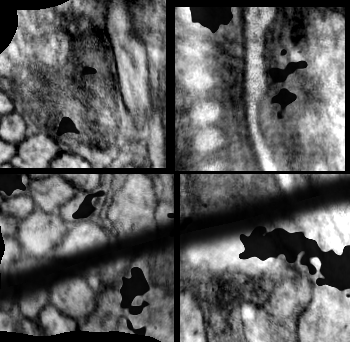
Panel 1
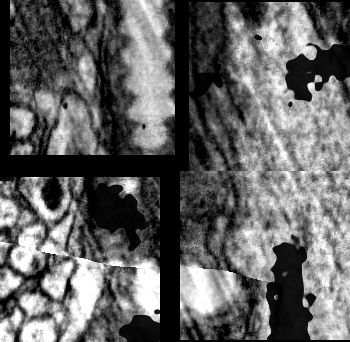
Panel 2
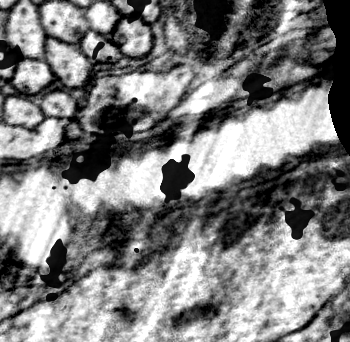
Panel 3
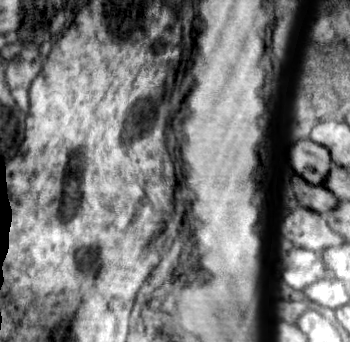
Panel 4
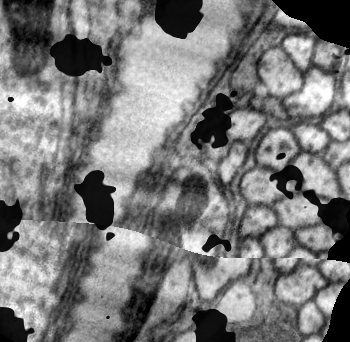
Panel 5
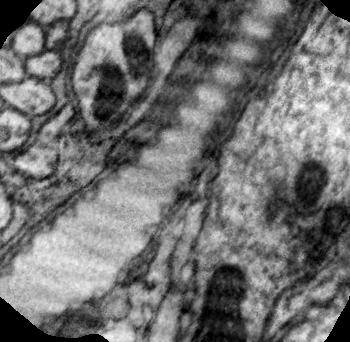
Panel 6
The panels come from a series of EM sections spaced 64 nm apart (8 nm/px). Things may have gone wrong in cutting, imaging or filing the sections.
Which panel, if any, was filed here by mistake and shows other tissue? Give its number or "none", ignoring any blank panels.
none

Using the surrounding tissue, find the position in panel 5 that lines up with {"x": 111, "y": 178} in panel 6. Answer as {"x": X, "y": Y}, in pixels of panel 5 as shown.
{"x": 169, "y": 129}

